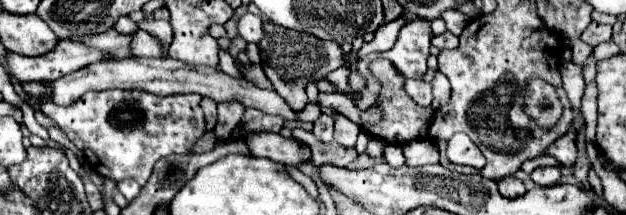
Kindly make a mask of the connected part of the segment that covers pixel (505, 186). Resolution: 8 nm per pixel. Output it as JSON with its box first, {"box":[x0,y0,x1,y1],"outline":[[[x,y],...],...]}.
{"box":[498,176,526,198],"outline":[[[508,176],[508,178],[500,180],[498,182],[498,190],[500,190],[500,194],[504,198],[518,198],[518,196],[524,196],[524,192],[526,192],[524,184],[514,176]]]}

